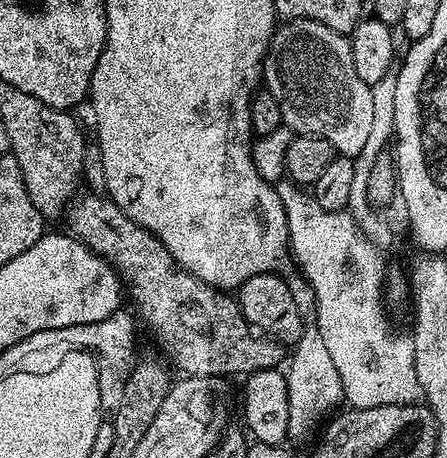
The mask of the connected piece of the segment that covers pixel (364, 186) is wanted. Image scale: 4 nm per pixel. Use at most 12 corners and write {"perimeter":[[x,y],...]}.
{"perimeter":[[396,70],[372,84],[374,118],[354,158],[346,210],[366,238],[388,250],[395,229],[368,197],[373,167],[392,140]]}

